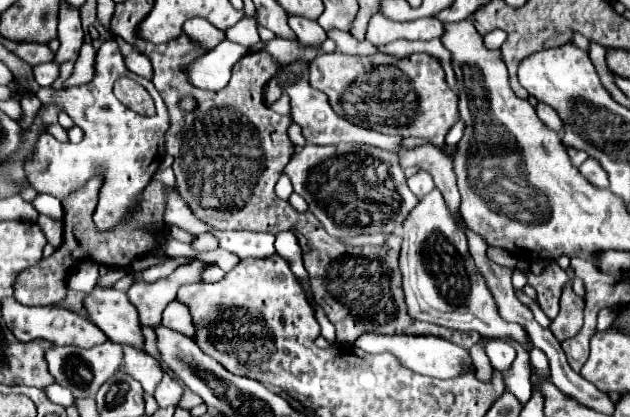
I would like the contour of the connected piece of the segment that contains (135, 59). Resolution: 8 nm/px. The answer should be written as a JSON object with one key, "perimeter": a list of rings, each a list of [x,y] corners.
{"perimeter":[[[125,44],[125,48],[123,48],[123,46],[119,46],[119,48],[121,48],[121,54],[123,54],[123,58],[125,58],[125,64],[127,64],[127,68],[129,68],[131,72],[135,72],[135,74],[139,74],[139,76],[143,76],[143,78],[151,78],[151,76],[153,76],[151,62],[149,62],[147,56],[139,54],[137,50],[131,50],[131,52],[125,56],[123,50],[129,50],[127,44]]]}

